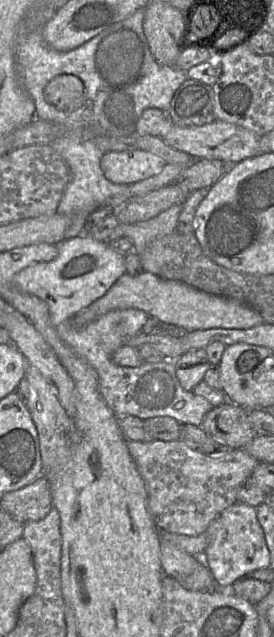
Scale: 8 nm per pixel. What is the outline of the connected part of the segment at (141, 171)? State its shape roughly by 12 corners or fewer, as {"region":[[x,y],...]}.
{"region":[[141,149],[109,151],[105,177],[134,184],[159,174],[166,162]]}

